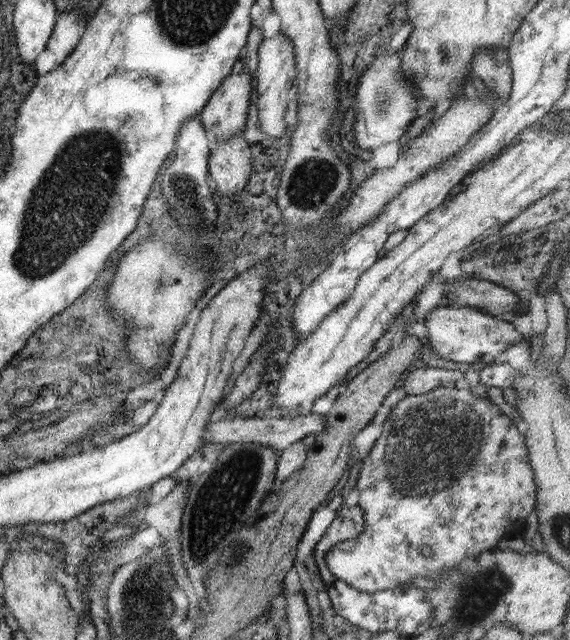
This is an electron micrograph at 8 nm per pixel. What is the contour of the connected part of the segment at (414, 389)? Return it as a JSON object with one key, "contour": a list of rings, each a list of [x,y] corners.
{"contour":[[[419,366],[409,371],[401,389],[404,389],[409,395],[427,394],[430,390],[435,390],[437,386],[453,387],[460,384],[462,378],[460,372],[431,367],[421,368]]]}

